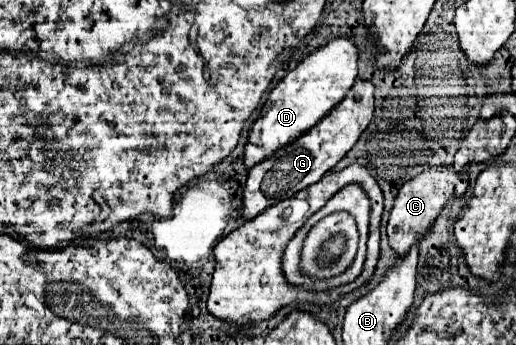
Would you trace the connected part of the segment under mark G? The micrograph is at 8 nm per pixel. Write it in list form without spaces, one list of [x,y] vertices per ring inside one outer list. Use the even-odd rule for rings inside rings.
[[[357,79],[345,99],[337,107],[333,107],[315,127],[291,141],[291,145],[279,149],[279,153],[267,157],[267,161],[253,165],[249,169],[247,185],[243,189],[243,217],[253,219],[281,199],[287,199],[297,191],[317,183],[323,173],[337,165],[337,161],[357,143],[359,135],[373,119],[373,107],[373,83]]]

